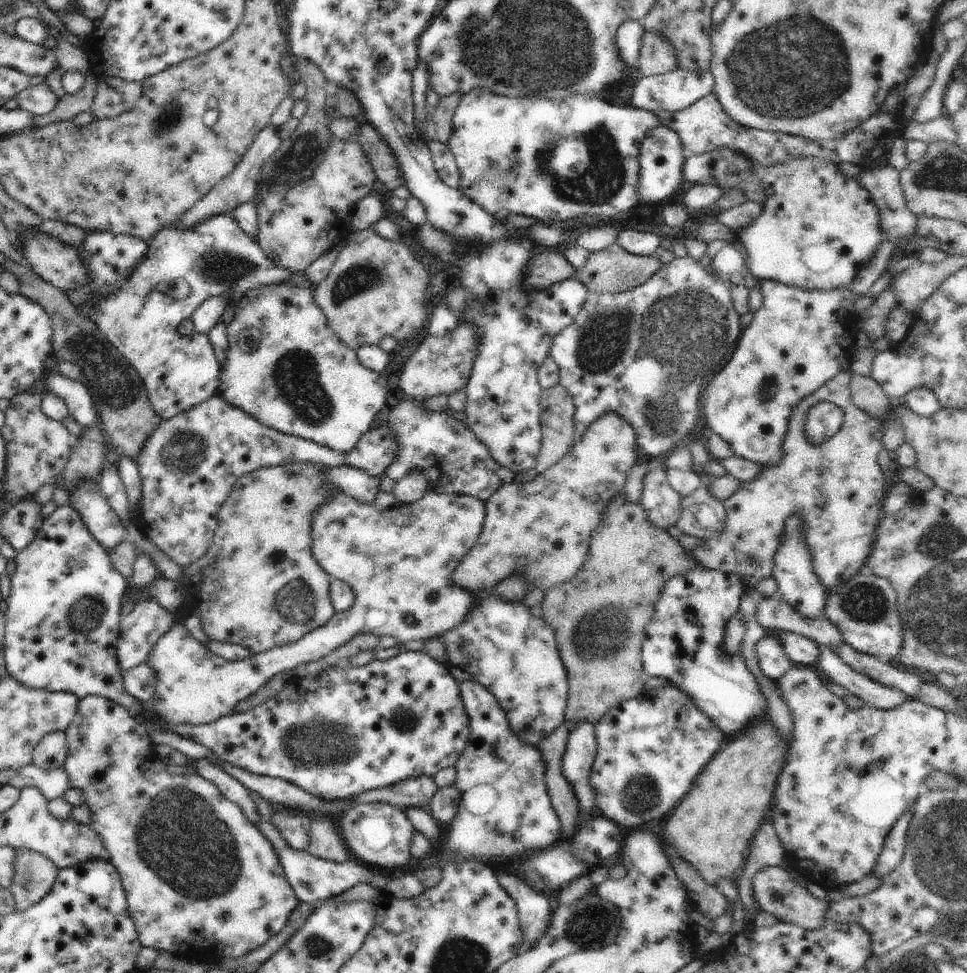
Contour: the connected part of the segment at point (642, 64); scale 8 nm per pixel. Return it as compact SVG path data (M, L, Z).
M644 33L636 67L642 76L653 77L670 72L676 68L674 47L661 34Z

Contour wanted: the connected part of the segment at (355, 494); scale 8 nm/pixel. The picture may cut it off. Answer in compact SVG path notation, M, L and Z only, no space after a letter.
M344 464L339 467L326 468L327 479L332 481L337 488L352 498L374 506L374 499L378 494L378 487L381 483L379 478L371 477L361 470L350 468Z

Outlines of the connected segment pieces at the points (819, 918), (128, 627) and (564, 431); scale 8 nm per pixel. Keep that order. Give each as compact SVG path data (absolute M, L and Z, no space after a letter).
M764 867L753 878L753 890L760 910L775 916L783 923L794 923L806 929L815 929L826 924L825 914L829 903L814 898L808 889L790 878L787 869Z
M146 595L140 597L135 602L133 609L120 622L121 631L117 655L123 672L125 673L132 667L146 661L158 639L164 636L174 625L176 625L176 613L162 608L162 605L156 599L151 599Z
M560 384L543 390L540 397L540 406L544 411L544 421L541 424L543 441L539 450L539 457L534 468L538 474L555 465L570 450L574 442L575 433L575 404L568 391Z

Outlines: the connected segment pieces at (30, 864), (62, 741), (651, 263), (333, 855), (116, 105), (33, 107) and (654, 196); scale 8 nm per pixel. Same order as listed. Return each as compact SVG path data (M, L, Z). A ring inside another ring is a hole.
M22 847L14 861L12 886L16 911L38 904L52 890L59 869L49 858L39 852Z
M54 731L48 733L34 747L31 763L45 771L59 769L67 759L69 753L67 746L65 732Z
M614 241L605 249L590 253L586 264L577 270L575 278L592 292L616 294L631 291L643 285L664 266L658 257L658 254L650 256L630 254Z
M314 816L306 851L313 857L325 861L346 862L350 858L350 854L339 831L338 825L332 819Z
M101 77L91 110L96 119L115 119L131 111L142 95L141 83L128 82L120 77Z
M48 83L32 84L16 97L19 108L29 114L47 115L59 103L57 94L48 86Z
M666 125L650 129L640 147L639 165L640 180L638 196L640 204L658 204L668 198L683 178L683 164L687 155L683 152L681 138Z

